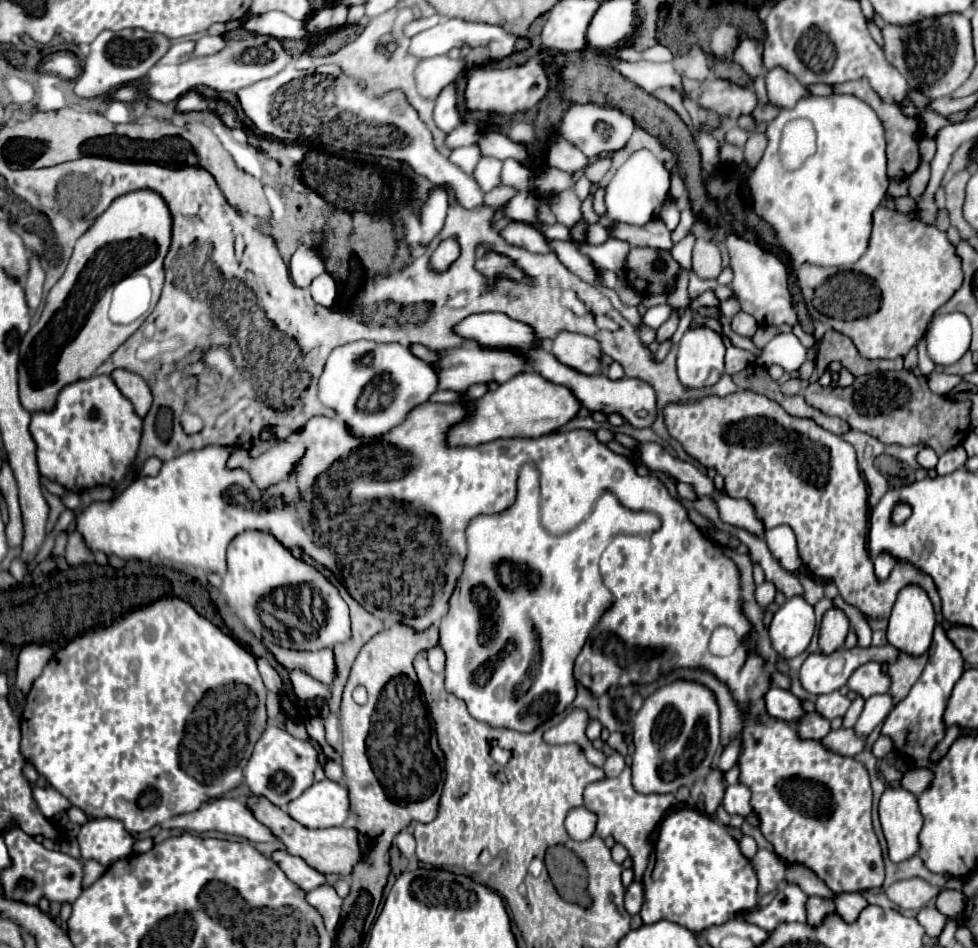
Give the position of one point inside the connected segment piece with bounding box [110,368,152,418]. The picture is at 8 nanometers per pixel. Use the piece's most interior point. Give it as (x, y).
(131, 385)

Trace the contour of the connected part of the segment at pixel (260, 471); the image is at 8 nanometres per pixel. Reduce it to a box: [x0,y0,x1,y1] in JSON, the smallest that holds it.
[228,428,304,488]

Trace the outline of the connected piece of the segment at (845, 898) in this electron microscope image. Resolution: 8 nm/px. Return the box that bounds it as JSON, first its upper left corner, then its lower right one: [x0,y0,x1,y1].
[834,892,868,922]

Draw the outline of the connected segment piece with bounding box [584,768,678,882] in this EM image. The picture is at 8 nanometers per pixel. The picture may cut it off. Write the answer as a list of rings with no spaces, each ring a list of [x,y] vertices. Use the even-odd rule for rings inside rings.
[[[624,768],[624,772],[616,778],[604,778],[602,782],[594,782],[590,786],[586,786],[584,790],[584,806],[594,812],[598,816],[596,822],[596,834],[600,838],[608,838],[612,836],[618,844],[622,844],[632,860],[632,870],[634,870],[634,880],[640,882],[642,874],[646,870],[648,864],[648,856],[650,856],[650,834],[654,832],[654,828],[660,824],[660,820],[674,808],[678,806],[678,800],[674,798],[674,794],[638,794],[632,788],[630,782],[630,768]]]

